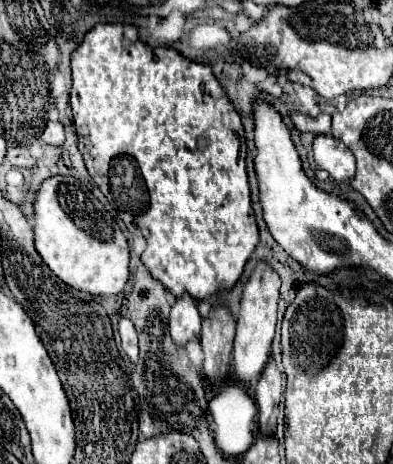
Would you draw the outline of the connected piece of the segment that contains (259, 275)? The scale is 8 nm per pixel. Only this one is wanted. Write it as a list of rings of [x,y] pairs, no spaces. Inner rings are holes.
[[[258,261],[256,269],[252,271],[250,279],[244,285],[240,313],[238,313],[238,321],[236,321],[236,337],[234,337],[232,355],[234,355],[234,375],[242,383],[254,385],[270,357],[270,345],[272,345],[274,327],[276,327],[278,299],[280,299],[280,275],[266,261]]]

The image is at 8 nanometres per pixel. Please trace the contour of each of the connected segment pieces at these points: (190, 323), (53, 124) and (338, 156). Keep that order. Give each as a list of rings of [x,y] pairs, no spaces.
[[[190,295],[176,297],[174,305],[170,307],[170,333],[174,343],[186,345],[190,339],[198,339],[200,323],[202,323],[202,317],[198,313],[198,305],[194,297]]]
[[[50,121],[42,133],[42,139],[50,145],[62,145],[64,143],[64,127],[60,121]]]
[[[318,135],[314,139],[314,159],[320,169],[326,169],[330,177],[338,183],[348,181],[356,173],[356,161],[350,149],[332,135]]]

